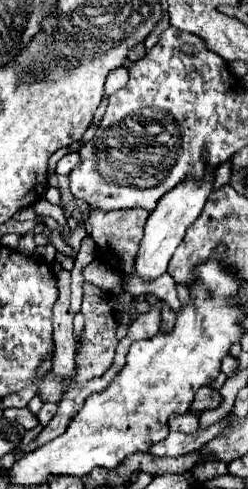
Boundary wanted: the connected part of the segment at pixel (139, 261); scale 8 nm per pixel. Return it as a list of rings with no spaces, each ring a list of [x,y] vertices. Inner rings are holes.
[[[210,169],[210,171],[206,171],[204,181],[198,183],[194,179],[186,179],[186,183],[182,181],[178,187],[174,187],[174,191],[166,193],[164,199],[158,201],[158,207],[150,213],[150,217],[146,221],[144,237],[140,241],[140,249],[138,249],[138,255],[134,261],[134,271],[138,273],[140,279],[154,281],[162,273],[166,273],[168,261],[174,255],[180,241],[184,239],[186,229],[198,219],[204,203],[208,201],[208,195],[212,193],[212,183],[214,183],[214,171]]]

